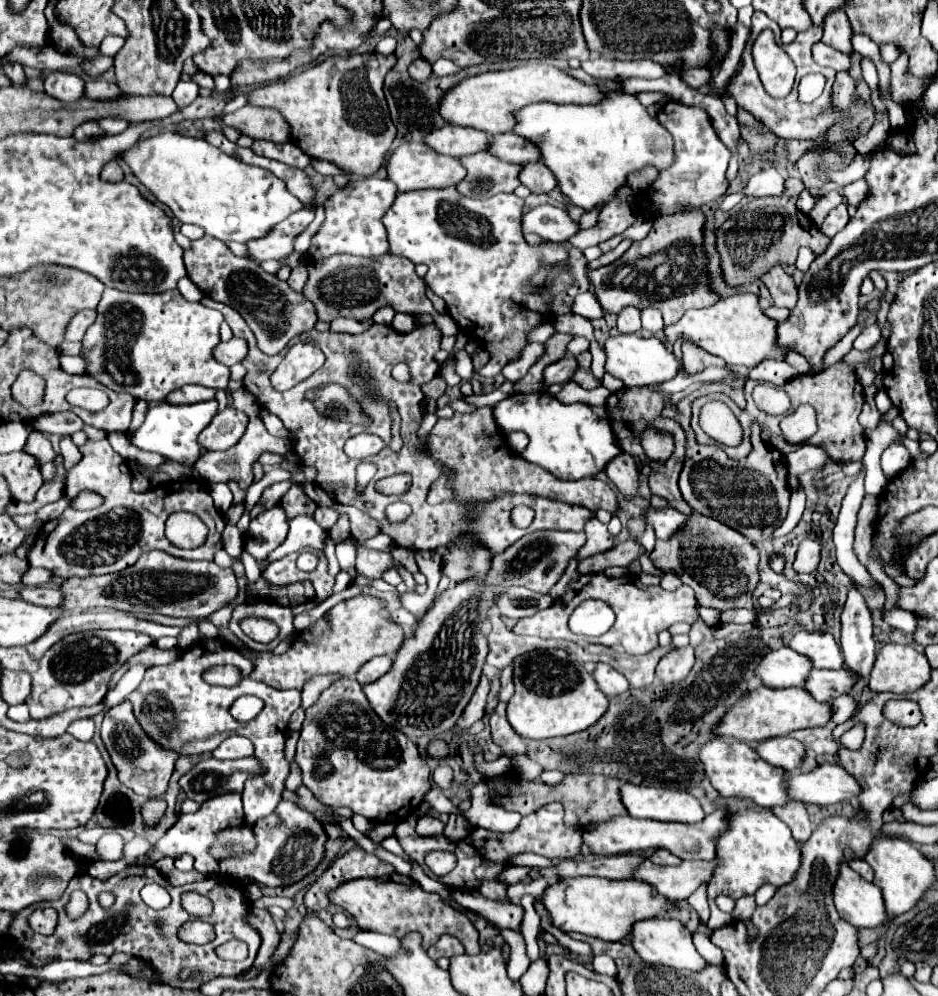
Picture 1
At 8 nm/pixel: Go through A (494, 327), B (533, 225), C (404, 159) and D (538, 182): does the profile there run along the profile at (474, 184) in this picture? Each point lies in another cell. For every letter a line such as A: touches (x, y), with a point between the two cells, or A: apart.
A: touches (480, 198)
B: apart
C: touches (464, 169)
D: touches (519, 174)

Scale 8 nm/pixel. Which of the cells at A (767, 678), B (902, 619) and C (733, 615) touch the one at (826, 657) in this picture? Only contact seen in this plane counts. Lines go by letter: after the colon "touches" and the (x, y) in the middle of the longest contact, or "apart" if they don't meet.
A: touches (801, 655)
B: apart
C: apart

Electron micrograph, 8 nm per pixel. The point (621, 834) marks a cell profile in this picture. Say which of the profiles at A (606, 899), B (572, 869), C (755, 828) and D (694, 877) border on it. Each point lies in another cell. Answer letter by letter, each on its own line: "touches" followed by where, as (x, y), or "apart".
A: apart
B: touches (615, 855)
C: touches (722, 832)
D: touches (698, 860)

